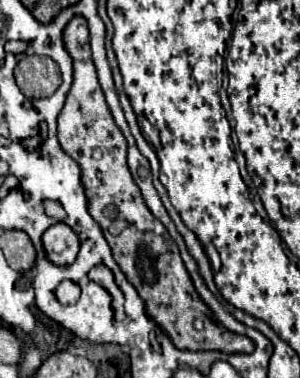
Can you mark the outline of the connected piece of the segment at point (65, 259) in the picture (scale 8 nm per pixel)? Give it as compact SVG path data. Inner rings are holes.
M62 222L50 226L42 234L42 244L44 244L46 258L56 266L72 264L76 260L78 248L80 248L80 240L78 240L76 232Z

